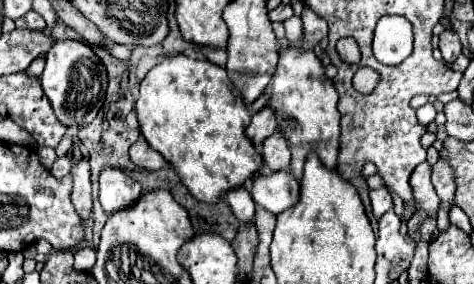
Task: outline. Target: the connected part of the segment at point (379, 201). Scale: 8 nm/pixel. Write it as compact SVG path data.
M386 187L370 189L370 201L372 201L372 213L376 219L380 219L388 209L392 209L392 197Z

